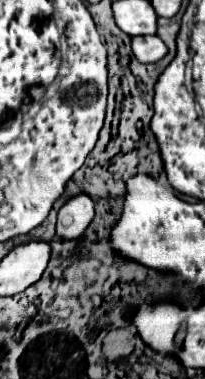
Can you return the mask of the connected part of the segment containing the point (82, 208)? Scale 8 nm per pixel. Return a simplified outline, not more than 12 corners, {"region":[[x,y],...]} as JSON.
{"region":[[73,196],[57,216],[57,238],[77,240],[93,220],[93,200]]}

